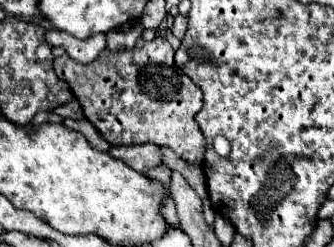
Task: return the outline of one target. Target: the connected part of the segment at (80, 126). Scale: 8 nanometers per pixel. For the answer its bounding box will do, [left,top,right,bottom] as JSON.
[64,119,110,151]

